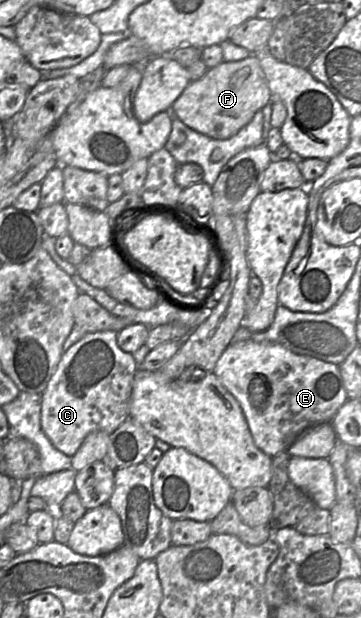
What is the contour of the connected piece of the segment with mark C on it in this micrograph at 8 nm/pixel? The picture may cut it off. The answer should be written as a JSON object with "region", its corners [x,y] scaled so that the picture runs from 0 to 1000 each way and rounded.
{"region":[[[310,534],[238,539],[224,549],[219,549],[194,563],[175,570],[122,634],[114,638],[114,693],[147,722],[191,739],[199,739],[213,731],[235,707],[255,697],[285,697],[299,702],[310,702],[346,680],[360,676],[357,655],[366,623],[374,604],[385,594],[374,586],[366,571],[346,570],[327,560],[324,539],[327,537]]]}

